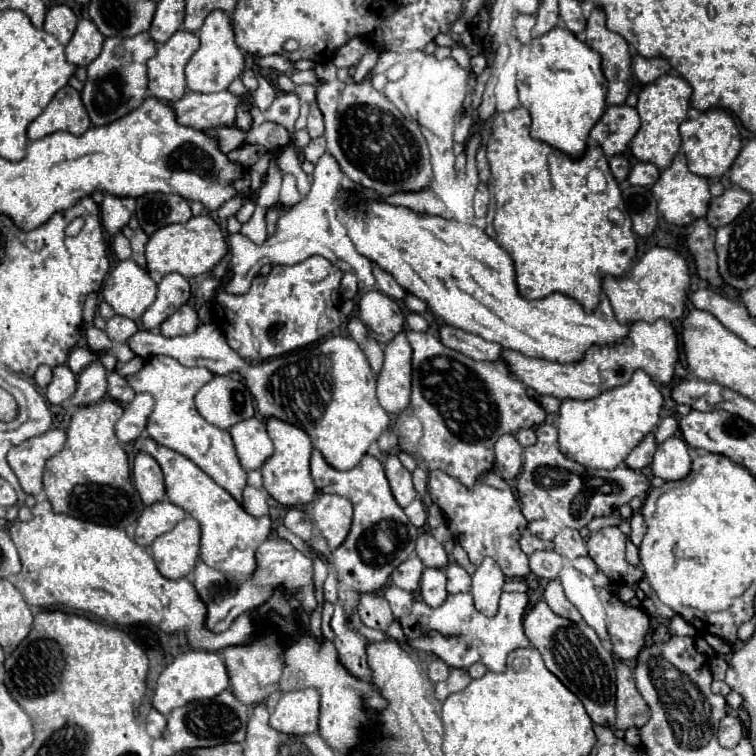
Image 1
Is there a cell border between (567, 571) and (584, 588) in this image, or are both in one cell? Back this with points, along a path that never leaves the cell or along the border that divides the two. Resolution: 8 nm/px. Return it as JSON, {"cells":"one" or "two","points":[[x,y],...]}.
{"cells":"one","points":[[574,582]]}

